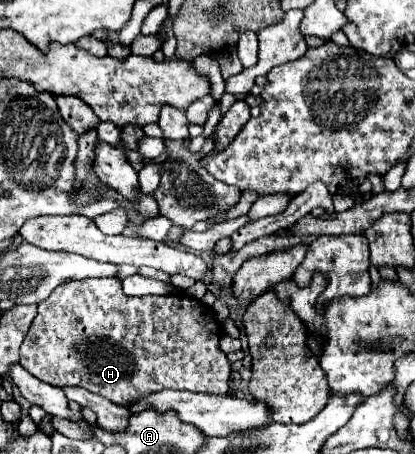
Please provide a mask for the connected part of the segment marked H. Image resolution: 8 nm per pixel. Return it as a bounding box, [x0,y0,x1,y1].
[20,278,232,404]

